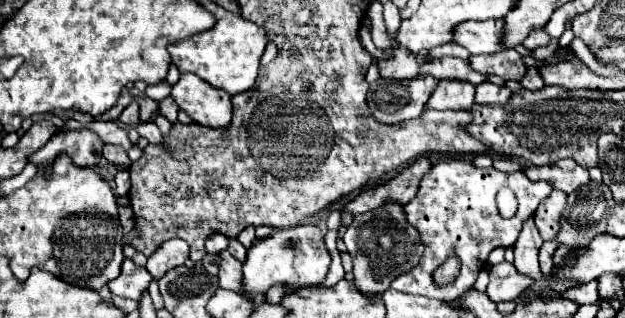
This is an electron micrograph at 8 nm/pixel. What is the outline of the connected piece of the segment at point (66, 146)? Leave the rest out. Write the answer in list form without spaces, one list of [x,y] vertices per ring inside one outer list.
[[[91,129],[61,131],[53,135],[45,147],[33,153],[29,161],[39,169],[45,169],[59,153],[69,153],[73,163],[77,163],[79,167],[93,167],[101,159],[101,149],[103,149],[103,141]]]

